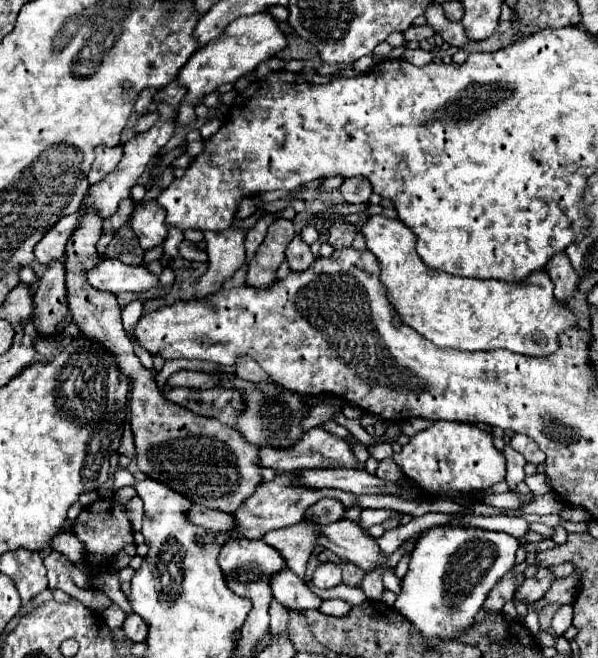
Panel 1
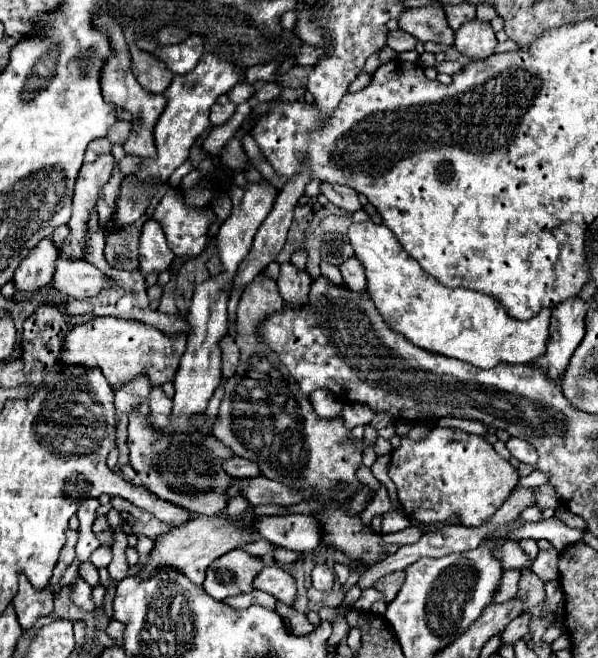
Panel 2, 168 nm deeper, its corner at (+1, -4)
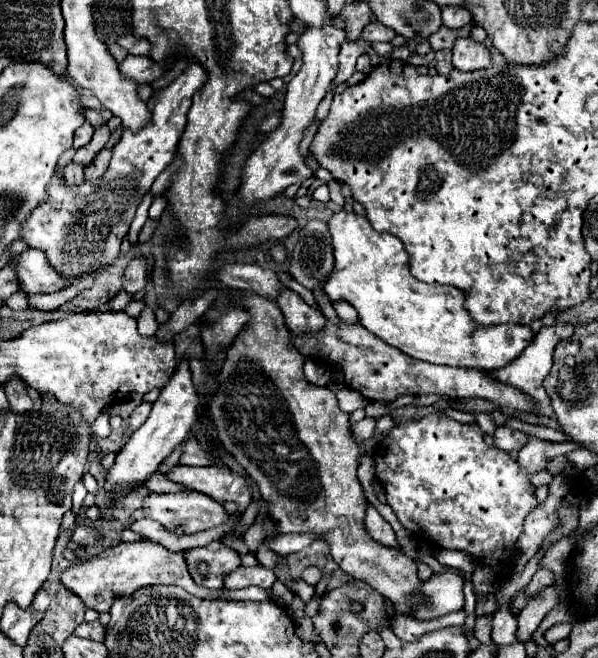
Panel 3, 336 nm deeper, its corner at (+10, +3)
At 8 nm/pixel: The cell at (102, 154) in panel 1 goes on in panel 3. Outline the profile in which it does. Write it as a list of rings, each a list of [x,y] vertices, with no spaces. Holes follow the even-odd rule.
[[[85,122],[83,126],[79,126],[79,128],[75,130],[75,142],[73,142],[73,148],[77,150],[77,148],[85,146],[85,144],[91,140],[91,136],[93,136],[93,126],[91,126],[89,122]]]

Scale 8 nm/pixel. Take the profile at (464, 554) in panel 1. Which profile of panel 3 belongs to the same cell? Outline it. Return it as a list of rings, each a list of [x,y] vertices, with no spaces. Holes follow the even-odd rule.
[[[453,570],[431,576],[431,580],[421,584],[421,594],[423,596],[417,598],[425,598],[425,604],[421,604],[421,612],[417,612],[417,620],[439,618],[461,610],[465,604],[463,578],[457,576]]]

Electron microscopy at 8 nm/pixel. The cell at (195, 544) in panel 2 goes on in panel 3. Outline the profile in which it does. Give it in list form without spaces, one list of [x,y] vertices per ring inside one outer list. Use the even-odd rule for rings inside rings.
[[[151,540],[119,542],[117,546],[107,548],[93,558],[79,560],[73,566],[69,566],[67,570],[63,570],[59,582],[69,592],[79,596],[87,608],[97,610],[97,612],[109,612],[115,598],[131,596],[135,590],[139,590],[143,586],[157,586],[157,584],[181,586],[183,590],[187,590],[189,594],[193,594],[197,598],[213,598],[213,600],[219,598],[215,590],[201,588],[193,582],[193,578],[187,572],[183,552],[169,552],[167,548],[163,548],[161,544],[151,542]]]

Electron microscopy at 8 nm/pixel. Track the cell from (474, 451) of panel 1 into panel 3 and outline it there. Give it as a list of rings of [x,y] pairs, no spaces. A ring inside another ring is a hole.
[[[439,414],[393,426],[389,436],[377,444],[373,460],[375,476],[387,494],[387,504],[407,530],[425,536],[439,548],[467,552],[477,562],[489,566],[495,574],[501,572],[497,564],[513,558],[513,550],[517,550],[517,540],[523,532],[523,522],[527,514],[539,506],[533,484],[519,470],[517,460],[513,460],[509,452],[487,446],[483,432],[475,424],[461,424]]]

